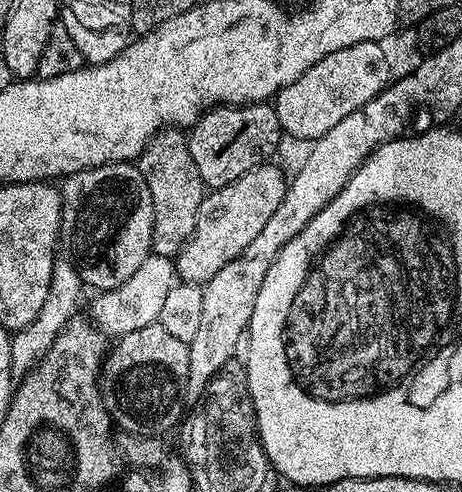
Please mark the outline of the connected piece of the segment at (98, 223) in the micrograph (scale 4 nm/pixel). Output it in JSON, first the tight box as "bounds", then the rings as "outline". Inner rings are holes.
{"bounds":[59,162,153,292],"outline":[[[106,162],[104,166],[90,166],[66,175],[61,182],[63,207],[59,221],[59,236],[66,257],[74,262],[84,287],[100,292],[117,289],[133,275],[145,258],[152,254],[153,200],[143,182],[138,165],[131,162]]]}

